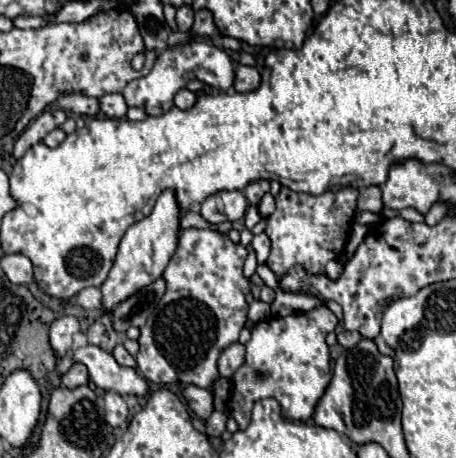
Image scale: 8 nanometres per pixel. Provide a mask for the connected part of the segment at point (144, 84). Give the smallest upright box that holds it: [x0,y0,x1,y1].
[125,42,235,116]

